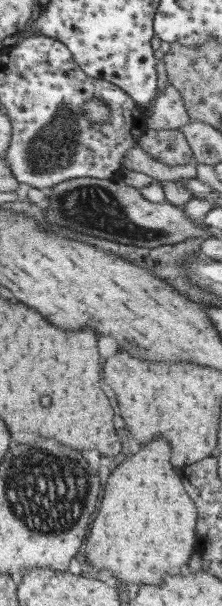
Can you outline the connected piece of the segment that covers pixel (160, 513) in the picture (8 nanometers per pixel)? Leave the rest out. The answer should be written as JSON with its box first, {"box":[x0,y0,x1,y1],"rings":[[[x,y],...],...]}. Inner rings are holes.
{"box":[85,439,198,585],"rings":[[[157,439],[157,441],[151,441],[149,445],[143,445],[137,455],[123,461],[109,477],[105,487],[105,497],[101,499],[99,513],[93,521],[93,527],[85,545],[87,561],[95,569],[101,569],[101,571],[107,569],[123,583],[163,585],[165,573],[177,575],[181,571],[181,565],[189,561],[196,542],[198,513],[194,501],[185,493],[181,479],[173,471],[169,457],[171,457],[171,447],[167,439]]]}

